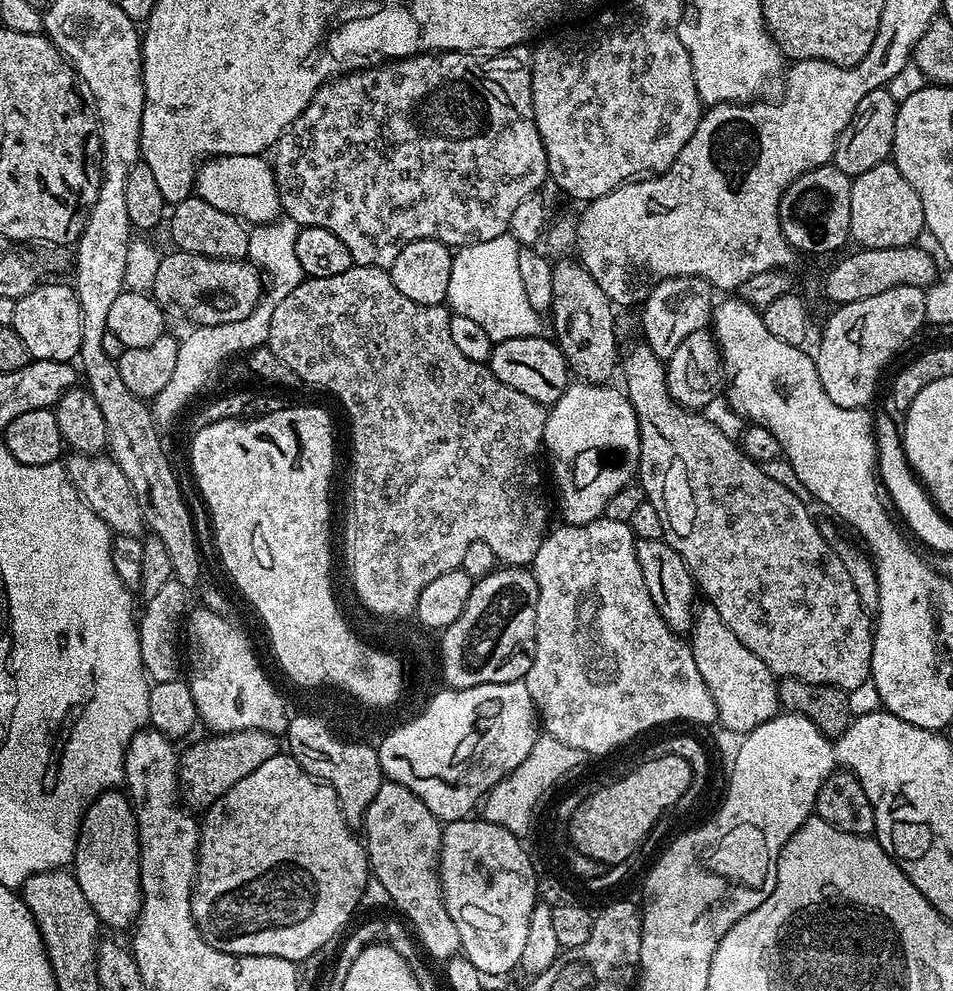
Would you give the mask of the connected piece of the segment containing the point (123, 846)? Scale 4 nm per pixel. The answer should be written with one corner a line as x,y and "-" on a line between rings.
120,790
96,797
80,819
74,875
101,925
131,929
140,915
140,835
132,801

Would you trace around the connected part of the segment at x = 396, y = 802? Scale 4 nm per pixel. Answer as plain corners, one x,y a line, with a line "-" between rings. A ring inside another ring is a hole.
385,779
366,810
363,828
362,843
368,853
371,875
386,886
391,907
401,912
399,915
410,925
419,947
429,957
437,956
440,962
457,955
461,951
458,926
454,926
454,918
446,910
440,889
438,865
444,833
441,820
414,790

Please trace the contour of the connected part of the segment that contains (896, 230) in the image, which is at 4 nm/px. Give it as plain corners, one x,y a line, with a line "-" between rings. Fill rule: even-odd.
885,162
866,170
866,174
855,177
850,190
850,230
851,239
857,240
860,248
889,248
890,246
912,246
925,231
922,202
918,202
918,194
906,178
896,168
895,164

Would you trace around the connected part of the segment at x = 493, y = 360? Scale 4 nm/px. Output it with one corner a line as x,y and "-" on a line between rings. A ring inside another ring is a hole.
543,334
495,341
487,366
498,382
506,382
506,386
518,390
518,394
526,394
526,398
534,398
534,402
545,406
556,404
570,383
567,358
555,339
548,337
547,340

